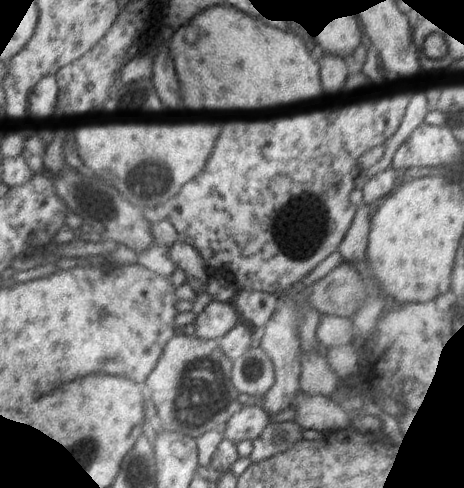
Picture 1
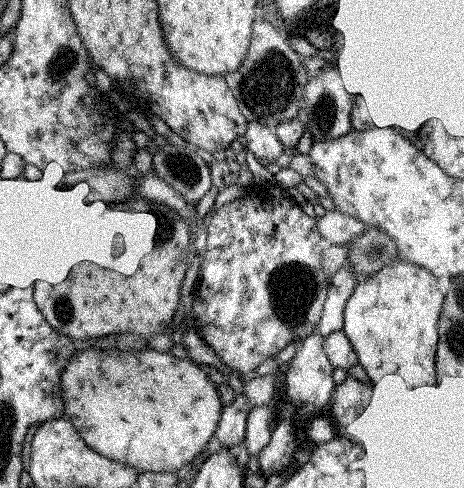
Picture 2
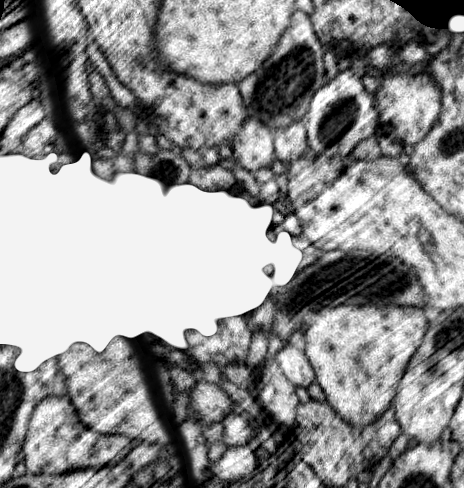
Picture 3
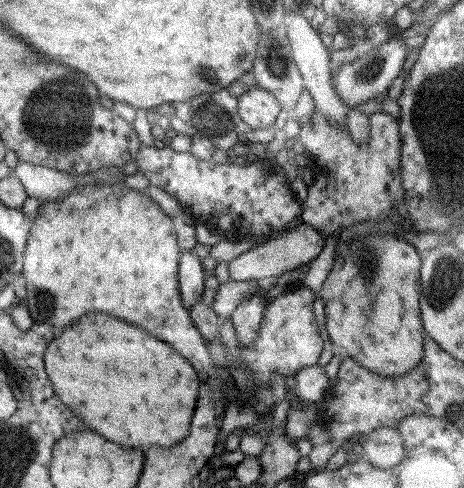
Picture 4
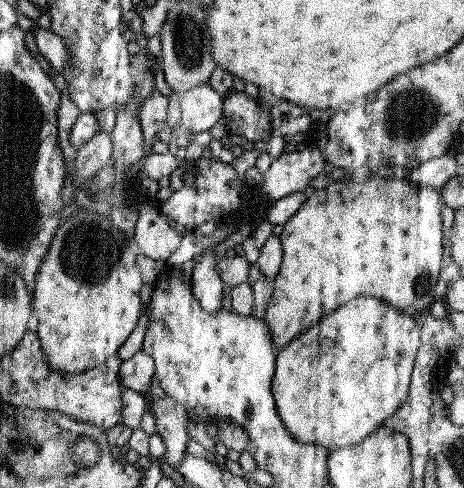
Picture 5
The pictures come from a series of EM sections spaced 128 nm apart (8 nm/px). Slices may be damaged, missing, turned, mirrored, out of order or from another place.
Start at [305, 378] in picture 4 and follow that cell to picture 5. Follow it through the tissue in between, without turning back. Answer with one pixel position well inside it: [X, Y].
[136, 374]

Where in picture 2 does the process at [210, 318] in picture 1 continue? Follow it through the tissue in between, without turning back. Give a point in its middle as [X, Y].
[262, 143]

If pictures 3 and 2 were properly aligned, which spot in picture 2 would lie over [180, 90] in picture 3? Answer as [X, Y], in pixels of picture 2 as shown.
[185, 90]

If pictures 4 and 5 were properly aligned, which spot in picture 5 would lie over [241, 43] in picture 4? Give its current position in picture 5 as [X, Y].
[218, 41]

